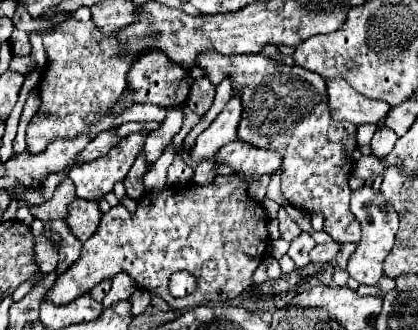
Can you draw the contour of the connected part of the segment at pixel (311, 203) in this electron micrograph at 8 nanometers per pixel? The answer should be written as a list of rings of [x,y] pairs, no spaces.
[[[203,53],[197,57],[197,65],[205,67],[205,77],[213,79],[213,83],[219,83],[223,79],[231,81],[233,91],[243,101],[243,117],[237,129],[237,139],[255,145],[259,149],[275,151],[283,157],[281,165],[281,191],[285,199],[299,211],[313,215],[323,213],[325,217],[325,231],[339,243],[359,243],[361,239],[361,227],[355,215],[349,211],[349,197],[351,189],[347,185],[355,161],[349,153],[355,151],[357,141],[355,133],[357,127],[347,121],[335,121],[329,113],[327,105],[327,83],[323,77],[319,77],[313,71],[307,71],[299,65],[285,65],[277,63],[263,53],[245,53],[243,57],[223,57],[219,53]]]

